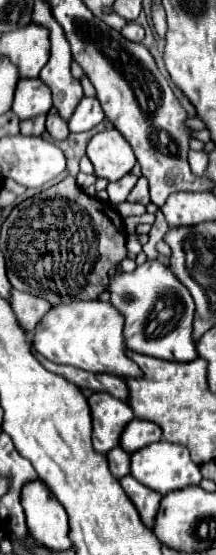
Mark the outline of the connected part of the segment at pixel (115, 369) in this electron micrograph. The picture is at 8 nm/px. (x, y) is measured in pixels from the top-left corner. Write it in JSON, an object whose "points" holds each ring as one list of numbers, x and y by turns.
{"points":[[71,301,53,305,33,331,33,349,53,363,73,365,91,373,139,377,139,367,125,355,123,315,105,301]]}

